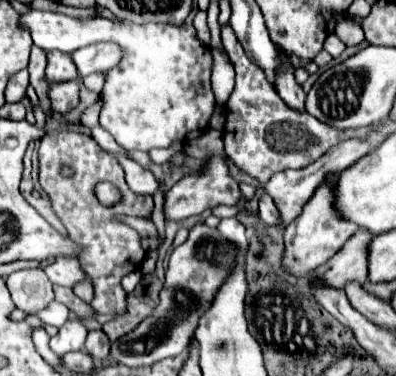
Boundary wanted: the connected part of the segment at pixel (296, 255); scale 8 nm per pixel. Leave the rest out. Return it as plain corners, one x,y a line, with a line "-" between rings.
336,175
328,179
326,185
320,187
320,191
316,191
316,195
306,203
306,207
302,209
300,217
296,221
292,221
286,229
284,229
284,253
282,253
282,269
298,279
308,277
316,267
324,265
332,255
336,255
340,251
340,247
352,237
356,235
358,227
356,223
346,223
344,219
340,219
332,207
332,183
334,183

